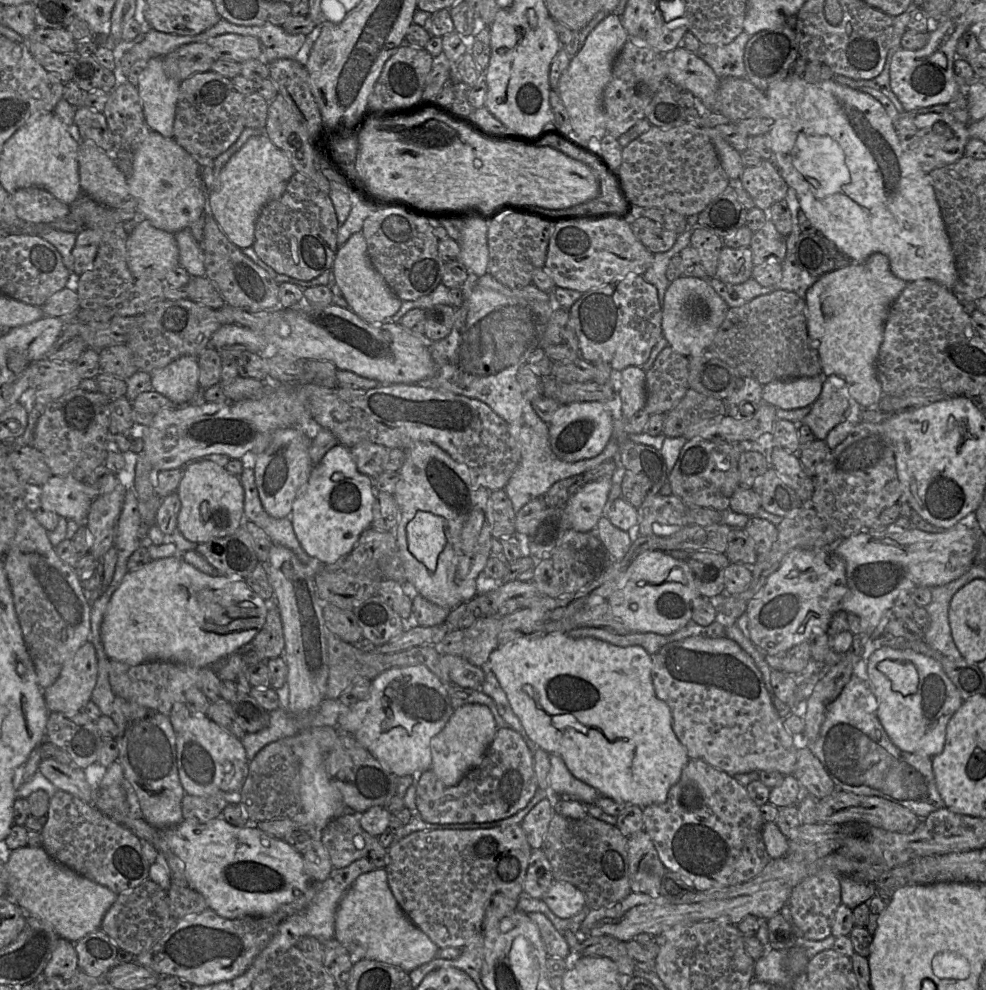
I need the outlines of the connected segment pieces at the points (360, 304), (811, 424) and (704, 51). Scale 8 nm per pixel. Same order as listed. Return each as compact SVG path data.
M362 232L353 234L346 243L338 248L332 272L349 308L369 324L382 324L386 317L394 316L401 307L402 300L389 288L383 277L373 267L367 243Z
M837 375L826 377L819 398L801 424L807 425L816 439L825 440L828 433L845 420L845 413L850 406L849 398L843 378Z
M742 31L729 44L701 44L695 53L712 68L720 79L725 77L746 78L744 51L750 37L751 35Z

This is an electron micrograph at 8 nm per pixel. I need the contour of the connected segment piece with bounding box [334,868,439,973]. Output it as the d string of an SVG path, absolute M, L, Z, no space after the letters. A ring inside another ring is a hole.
M384 868L361 874L342 896L335 913L334 939L349 952L352 964L368 959L399 967L407 973L435 959L439 949L402 911L388 885Z

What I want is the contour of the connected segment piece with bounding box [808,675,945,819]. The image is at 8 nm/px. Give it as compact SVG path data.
M853 675L829 705L816 741L808 744L836 788L889 800L909 809L920 819L945 808L936 787L932 757L898 749L889 739L876 711L877 699L869 682Z

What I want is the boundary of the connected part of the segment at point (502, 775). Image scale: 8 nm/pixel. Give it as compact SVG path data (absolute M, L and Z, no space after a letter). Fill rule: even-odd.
M510 727L498 729L482 763L454 786L446 786L431 770L421 773L416 786L416 808L432 824L484 823L503 820L524 809L538 784L533 753L522 736Z

